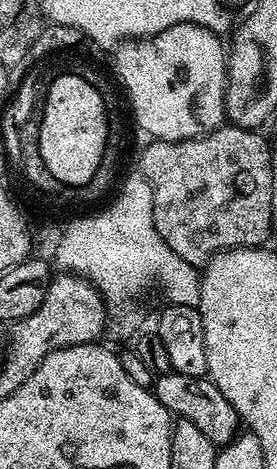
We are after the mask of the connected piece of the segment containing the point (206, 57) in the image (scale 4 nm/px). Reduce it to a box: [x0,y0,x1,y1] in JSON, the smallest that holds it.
[115,22,227,142]

